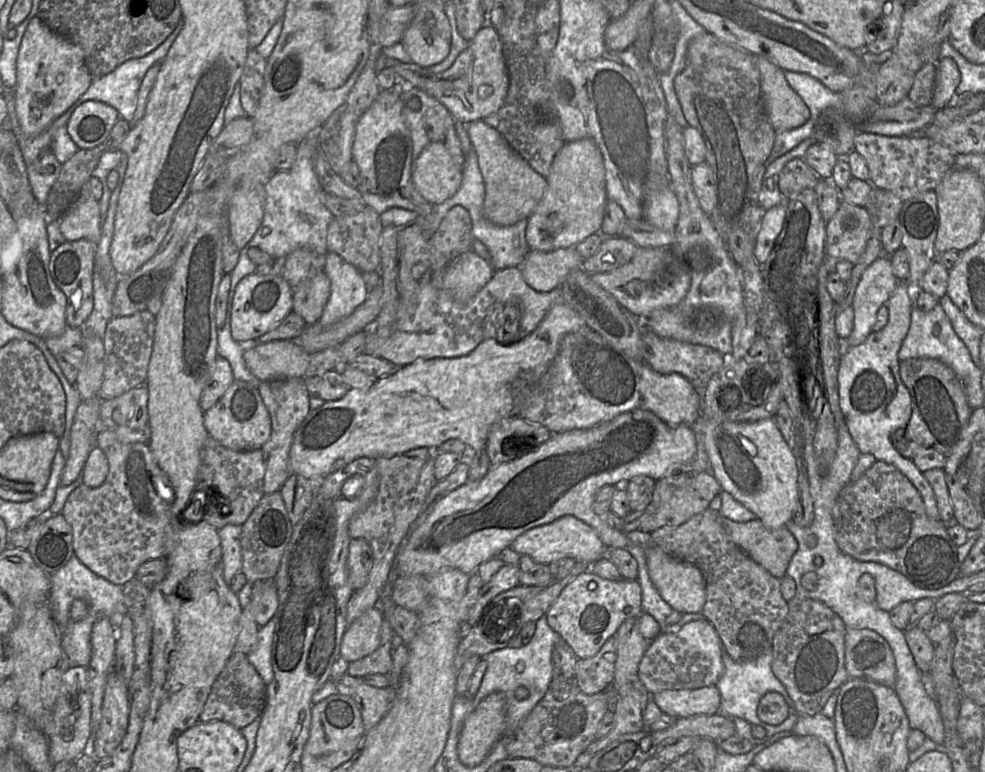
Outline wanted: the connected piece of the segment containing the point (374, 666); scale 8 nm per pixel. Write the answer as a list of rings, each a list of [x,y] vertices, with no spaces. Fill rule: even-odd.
[[[383,620],[380,629],[380,643],[371,654],[349,663],[347,674],[365,678],[369,674],[388,674],[392,668],[391,643],[395,632],[388,620]]]

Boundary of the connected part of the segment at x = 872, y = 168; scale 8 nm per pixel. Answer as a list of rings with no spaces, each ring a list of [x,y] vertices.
[[[870,132],[857,133],[854,149],[866,161],[871,184],[892,192],[902,201],[924,191],[934,190],[953,169],[955,155],[959,154],[923,135],[891,137]]]

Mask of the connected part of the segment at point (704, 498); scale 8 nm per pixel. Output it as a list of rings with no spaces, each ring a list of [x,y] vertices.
[[[702,472],[676,489],[653,515],[642,521],[639,530],[652,533],[664,526],[679,526],[706,510],[721,490],[713,473]]]

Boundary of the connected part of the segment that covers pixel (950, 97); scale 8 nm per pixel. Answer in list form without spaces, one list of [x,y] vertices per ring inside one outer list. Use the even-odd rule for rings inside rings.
[[[950,57],[940,58],[937,63],[932,105],[941,109],[951,104],[957,96],[955,90],[960,80],[961,74],[956,62]]]

